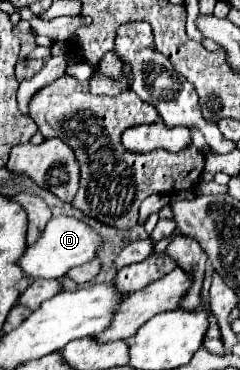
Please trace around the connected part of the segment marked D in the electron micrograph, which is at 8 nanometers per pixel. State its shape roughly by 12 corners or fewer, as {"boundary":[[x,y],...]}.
{"boundary":[[53,216],[19,266],[63,276],[95,258],[101,238],[77,218]]}

